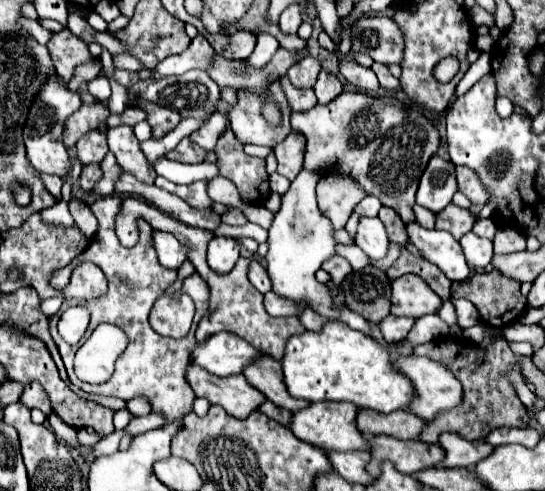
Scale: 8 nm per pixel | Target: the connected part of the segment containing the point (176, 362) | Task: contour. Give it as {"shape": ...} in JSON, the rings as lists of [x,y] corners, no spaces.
{"shape":[[[118,195],[102,197],[102,199],[94,201],[90,205],[90,209],[98,219],[98,229],[96,229],[96,235],[90,239],[88,249],[82,255],[84,255],[84,259],[94,261],[106,273],[106,279],[110,281],[110,293],[100,297],[94,303],[84,303],[84,307],[90,311],[90,325],[88,325],[84,339],[94,331],[96,323],[114,323],[130,339],[128,347],[116,361],[116,371],[112,373],[112,379],[108,379],[104,383],[104,391],[96,391],[96,393],[114,395],[124,401],[130,401],[134,397],[144,397],[152,405],[152,411],[160,413],[166,419],[166,423],[178,421],[186,413],[192,411],[192,399],[196,397],[184,379],[184,373],[190,363],[190,351],[196,345],[196,339],[194,339],[196,325],[192,325],[190,333],[184,339],[172,339],[172,337],[158,335],[148,325],[148,313],[150,313],[156,297],[168,285],[172,285],[176,281],[178,271],[164,269],[158,263],[156,251],[152,249],[152,241],[150,241],[152,227],[144,219],[136,221],[140,239],[134,247],[126,249],[118,241],[114,223],[116,223],[116,215],[122,209],[122,197],[118,197]]]}

